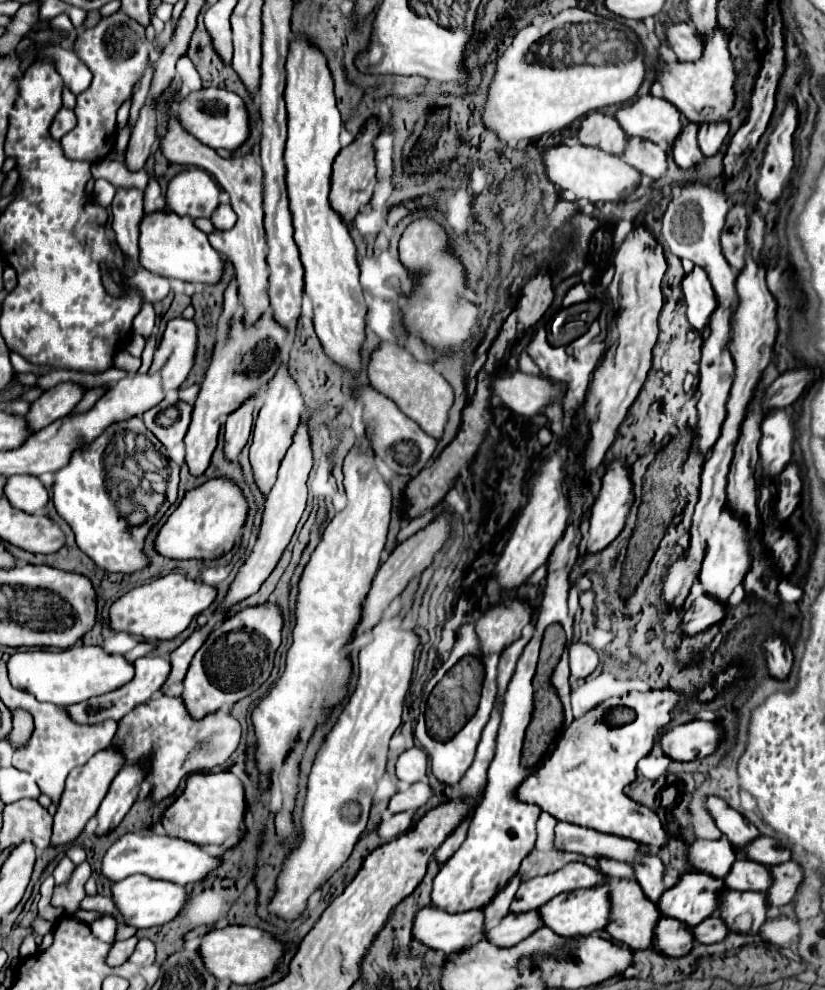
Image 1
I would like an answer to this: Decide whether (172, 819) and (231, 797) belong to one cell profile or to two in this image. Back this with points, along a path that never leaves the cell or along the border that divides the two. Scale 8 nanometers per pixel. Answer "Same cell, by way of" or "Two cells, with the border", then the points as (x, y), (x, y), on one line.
Same cell, by way of (202, 795)

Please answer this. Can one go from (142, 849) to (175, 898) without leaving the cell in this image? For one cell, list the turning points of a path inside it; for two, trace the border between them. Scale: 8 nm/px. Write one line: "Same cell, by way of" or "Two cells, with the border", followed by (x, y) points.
Two cells, with the border (114, 883), (135, 874), (142, 874), (143, 876), (148, 876), (148, 879), (169, 881), (185, 887)

